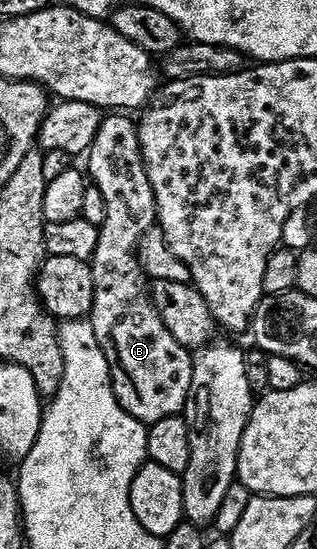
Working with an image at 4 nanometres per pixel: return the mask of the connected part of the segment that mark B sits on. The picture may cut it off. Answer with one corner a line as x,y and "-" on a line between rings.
122,111
107,112
84,154
84,160
85,172
93,188
104,195
106,208
106,218
98,231
96,251
92,251
88,262
92,271
92,307
88,319
92,323
92,331
96,331
96,343
100,343
104,359
108,359
112,391
120,407
124,407
124,411
128,411
128,415
132,415
137,421
149,423
165,417
179,416
186,408
194,358
191,350
176,343
176,339
172,339
172,331
164,327
164,319
160,319
156,307
150,301
147,274
138,262
140,239
156,223
156,203
140,151
135,118

